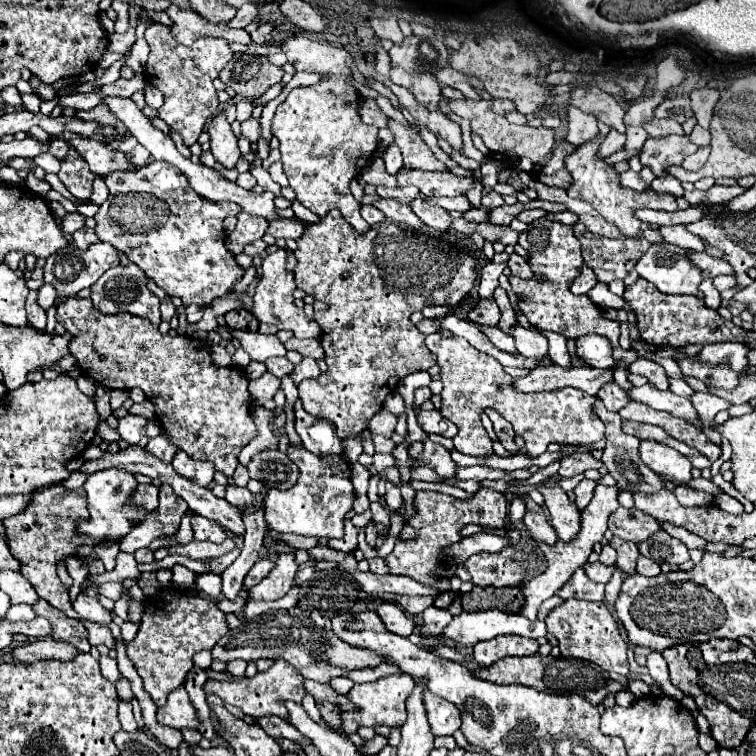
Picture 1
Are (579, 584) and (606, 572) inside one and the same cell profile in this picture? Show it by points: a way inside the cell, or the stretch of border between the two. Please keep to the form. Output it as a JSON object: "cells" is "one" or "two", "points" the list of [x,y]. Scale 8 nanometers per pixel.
{"cells":"two","points":[[584,568],[586,575],[588,575],[588,577],[592,581],[595,581],[596,583],[605,584]]}

